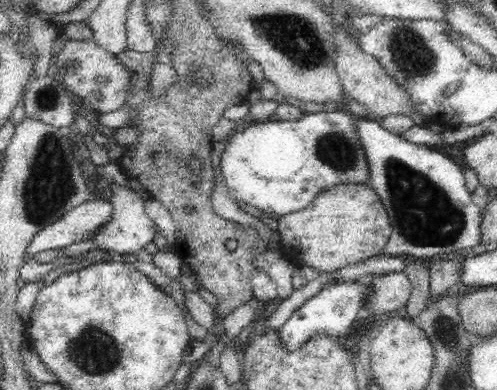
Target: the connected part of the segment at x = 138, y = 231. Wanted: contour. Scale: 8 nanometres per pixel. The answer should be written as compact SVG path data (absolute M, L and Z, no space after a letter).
M112 184L111 204L112 214L109 219L102 223L91 235L86 235L81 242L91 242L91 247L101 248L110 252L120 252L124 254L133 254L135 257L140 250L148 247L152 243L154 234L159 233L156 225L148 218L144 208L144 200L139 193L124 187L122 185Z

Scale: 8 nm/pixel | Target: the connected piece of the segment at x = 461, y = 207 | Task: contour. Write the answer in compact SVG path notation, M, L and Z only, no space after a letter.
M373 117L356 118L354 125L368 159L368 185L384 206L392 229L388 242L380 249L381 256L427 259L479 244L481 209L472 203L465 187L463 167L436 148L422 147L388 132Z

